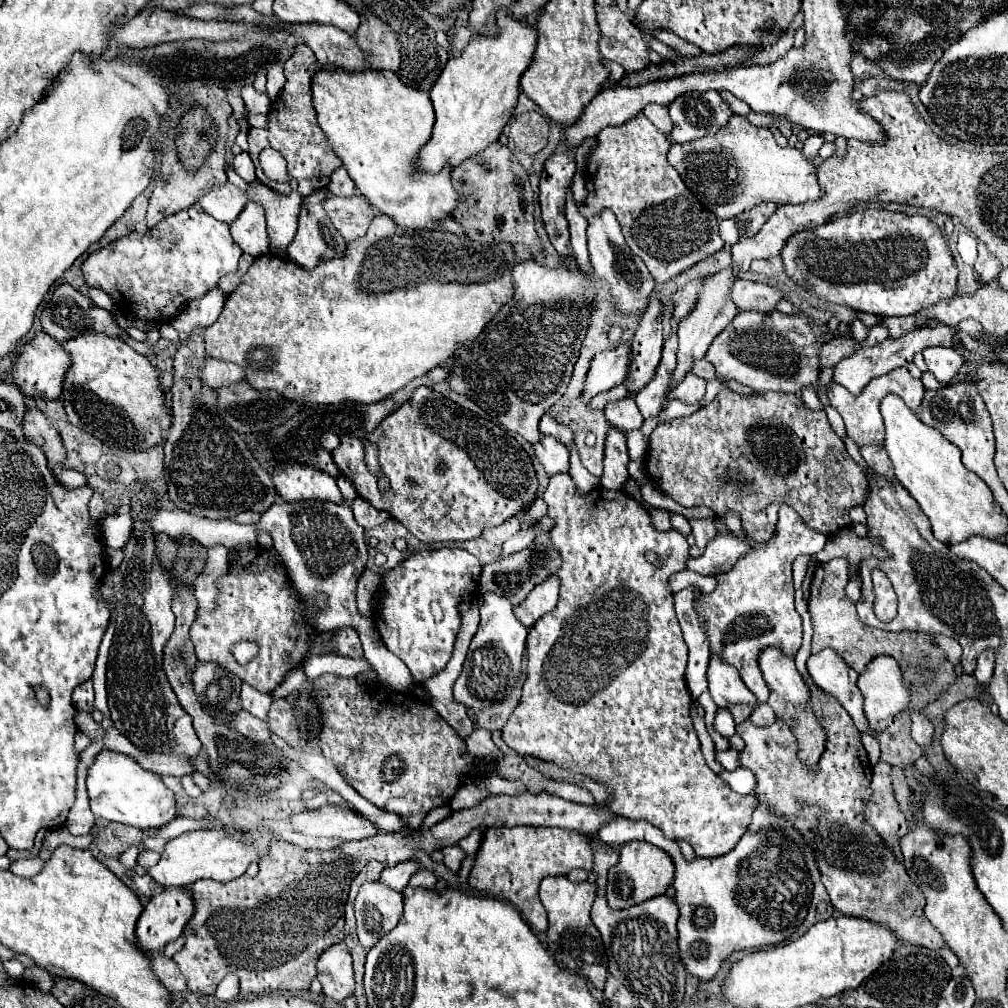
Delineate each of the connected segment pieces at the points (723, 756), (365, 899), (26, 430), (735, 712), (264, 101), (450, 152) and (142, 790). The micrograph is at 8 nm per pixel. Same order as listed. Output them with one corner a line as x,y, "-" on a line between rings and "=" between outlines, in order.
721,751
721,753
715,753
715,759
721,763
723,769
737,769
739,767
739,753
737,751
=
365,883
355,899
357,937
359,943
369,951
379,937
399,923
403,915
403,895
381,885
=
29,405
27,411
25,411
21,429
23,429
23,435
27,439
31,439
35,445
39,445
43,449
51,469
65,461
65,447
61,443
61,437
57,433
57,429
53,429
49,425
47,417
43,415
43,411
39,411
37,407
=
735,705
735,707
729,707
729,713
733,715
735,723
741,723
751,715
751,709
755,709
755,705
=
246,85
241,89
241,97
245,101
247,113
267,113
271,99
267,93
259,93
252,86
=
509,9
497,13
497,33
475,33
469,45
453,55
429,95
435,107
435,127
429,143
419,153
419,167
437,173
445,163
457,167
499,139
519,97
519,79
533,61
537,29
527,19
515,17
=
101,751
87,769
89,803
95,817
117,821
139,829
159,829
175,817
175,795
169,791
161,777
141,769
133,757
113,751

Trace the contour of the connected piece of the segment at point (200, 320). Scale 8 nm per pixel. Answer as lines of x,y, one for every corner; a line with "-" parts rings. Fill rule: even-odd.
219,289
209,291
205,297
201,297
199,301
189,301
185,305
185,309
171,321
171,325
179,331
179,333
191,333
195,327
209,327
217,321
217,317
221,315
223,309
223,293

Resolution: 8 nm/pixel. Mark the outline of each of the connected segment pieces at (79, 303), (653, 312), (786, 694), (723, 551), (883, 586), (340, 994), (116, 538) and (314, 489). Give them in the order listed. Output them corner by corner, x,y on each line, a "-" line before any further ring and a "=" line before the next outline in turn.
59,285
49,301
45,303
43,307
43,313
41,313
41,327
43,331
47,331
53,339
57,339
59,343
75,337
75,335
81,335
83,331
101,331
101,333
107,333
111,337
117,337
117,325
113,321
111,315
107,315
105,309
93,305
91,299
87,299
85,295
81,295
77,289
73,289
71,285
=
655,293
631,341
633,361
629,367
629,377
625,381
631,395
649,383
649,379
655,375
655,369
661,361
661,351
665,341
661,321
663,321
663,303
661,303
661,297
=
765,647
759,653
757,663
771,691
779,693
785,701
793,705
805,705
809,701
809,691
799,671
795,669
793,657
783,655
783,651
777,647
=
717,533
717,537
707,545
705,553
697,559
689,557
689,561
693,561
693,571
699,571
699,575
719,575
731,571
735,561
747,551
749,547
743,541
739,541
733,533
=
879,569
871,573
873,577
873,589
875,589
875,614
883,622
891,621
897,614
897,595
893,591
891,581
887,575
=
337,943
335,947
329,947
321,953
317,961
317,979
323,987
323,995
337,1003
353,995
353,967
345,943
=
125,513
105,517
99,527
101,539
107,549
121,549
129,539
129,531
131,531
131,519
=
283,465
275,469
273,483
283,501
331,501
345,503
337,481
323,471
315,471
305,465

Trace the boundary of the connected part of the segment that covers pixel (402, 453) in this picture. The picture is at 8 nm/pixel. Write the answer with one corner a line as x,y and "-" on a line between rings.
417,387
407,403
403,403
399,409
387,415
383,423
379,423
379,427
371,433
371,441
377,443
381,469
391,481
391,487
383,493
377,487
377,477
365,467
361,439
343,435
341,445
331,455
341,475
355,481
355,489
361,497
365,497
375,509
387,511
423,543
477,539
481,537
483,529
499,527
507,519
525,513
527,507
537,499
539,481
533,463
515,437
511,437
499,423
459,407
429,387

